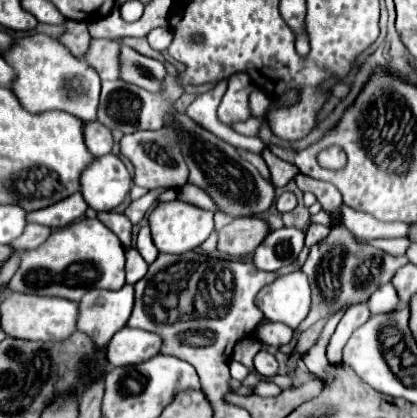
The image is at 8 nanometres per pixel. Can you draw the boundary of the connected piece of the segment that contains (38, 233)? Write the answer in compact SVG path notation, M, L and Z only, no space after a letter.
M28 223L28 227L24 229L24 235L20 235L20 239L16 239L16 243L10 243L10 247L14 251L24 251L24 249L34 249L40 247L50 235L50 227L38 225L38 223Z

